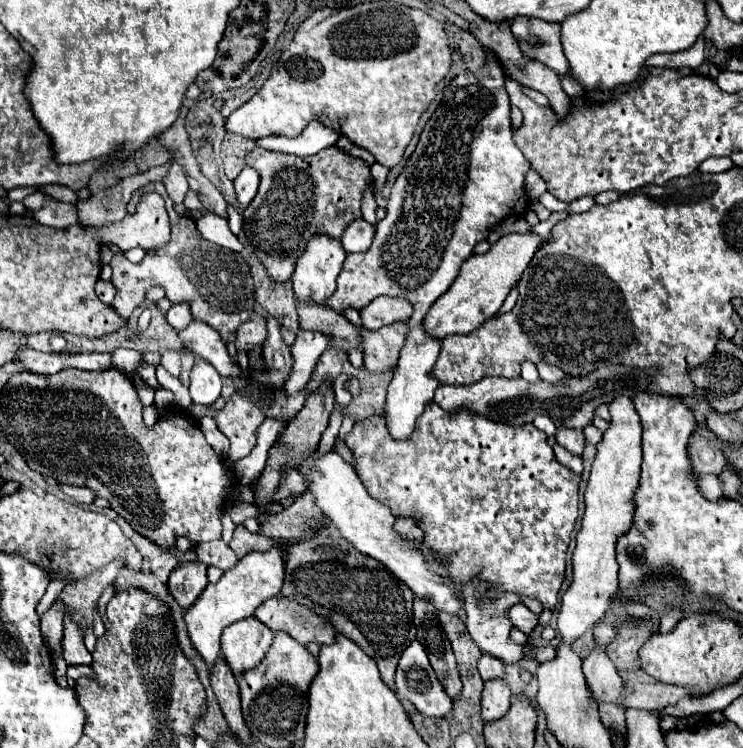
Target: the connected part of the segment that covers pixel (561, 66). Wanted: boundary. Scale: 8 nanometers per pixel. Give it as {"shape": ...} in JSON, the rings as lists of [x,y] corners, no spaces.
{"shape":[[[517,16],[511,24],[511,30],[527,58],[547,64],[559,76],[569,72],[569,62],[561,48],[561,30],[557,22]]]}

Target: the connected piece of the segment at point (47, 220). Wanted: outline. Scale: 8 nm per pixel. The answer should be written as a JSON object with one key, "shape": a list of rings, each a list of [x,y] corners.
{"shape":[[[45,196],[45,204],[39,212],[35,212],[35,220],[53,228],[69,228],[71,224],[79,222],[77,208],[73,204],[55,200],[53,196]]]}

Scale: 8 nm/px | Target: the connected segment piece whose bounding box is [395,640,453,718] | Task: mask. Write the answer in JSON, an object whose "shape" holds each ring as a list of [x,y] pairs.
{"shape":[[[417,640],[407,646],[399,660],[395,686],[403,698],[407,698],[419,712],[427,716],[441,718],[453,708],[453,700],[437,680],[427,652]]]}

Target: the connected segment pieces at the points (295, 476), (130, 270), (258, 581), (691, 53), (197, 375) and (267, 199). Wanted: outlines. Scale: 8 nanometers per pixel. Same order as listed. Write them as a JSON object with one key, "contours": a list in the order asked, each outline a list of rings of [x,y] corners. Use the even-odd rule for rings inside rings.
{"contours":[[[[287,468],[287,470],[283,472],[283,480],[279,482],[279,486],[277,486],[277,490],[273,492],[271,500],[273,500],[273,502],[279,502],[279,500],[283,500],[283,498],[287,498],[287,496],[293,496],[293,494],[299,494],[299,492],[303,492],[303,490],[305,490],[305,480],[303,480],[303,476],[299,474],[299,470]]],[[[149,182],[143,188],[135,190],[129,206],[137,206],[141,190],[153,190],[163,196],[165,208],[171,218],[171,240],[157,250],[147,250],[145,260],[139,264],[127,262],[123,252],[113,254],[109,262],[113,270],[111,282],[117,288],[113,308],[119,312],[119,316],[129,318],[129,314],[143,302],[145,292],[151,286],[161,286],[171,302],[189,302],[193,318],[211,324],[227,340],[229,334],[233,334],[255,310],[255,296],[251,288],[251,272],[247,272],[247,262],[241,254],[203,240],[195,228],[193,218],[175,212],[175,204],[167,196],[161,182]]],[[[277,544],[267,552],[245,554],[233,568],[223,572],[219,582],[209,584],[201,592],[199,600],[195,600],[195,604],[187,610],[185,622],[193,646],[199,650],[199,654],[207,664],[213,664],[219,656],[221,632],[235,620],[251,616],[255,608],[265,600],[279,596],[283,586],[283,576],[285,576],[285,548],[283,544]]],[[[699,38],[691,48],[687,50],[681,50],[681,52],[675,52],[675,54],[653,54],[649,56],[643,64],[645,68],[653,68],[653,66],[659,66],[659,68],[671,68],[671,70],[679,70],[683,66],[689,66],[689,68],[699,68],[703,62],[705,62],[705,42]]],[[[197,358],[191,369],[189,378],[189,392],[195,404],[207,404],[211,406],[219,394],[221,394],[221,382],[219,373],[205,359]],[[211,376],[214,376],[211,382]]],[[[337,146],[295,160],[289,154],[253,148],[245,156],[245,164],[261,176],[257,196],[243,210],[245,236],[255,244],[259,260],[267,264],[267,272],[271,272],[275,280],[289,280],[295,260],[303,254],[307,240],[315,232],[341,238],[347,224],[361,216],[359,208],[363,188],[369,180],[369,164],[337,150]]]]}

